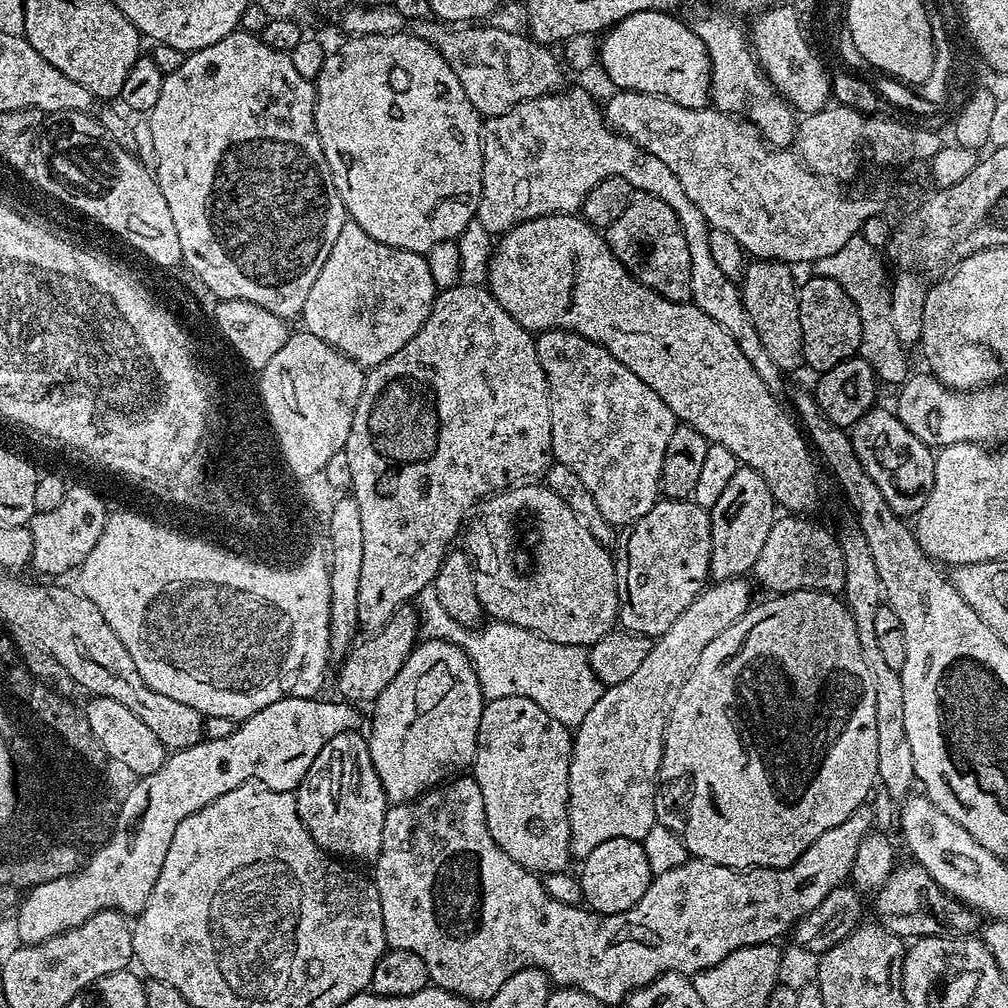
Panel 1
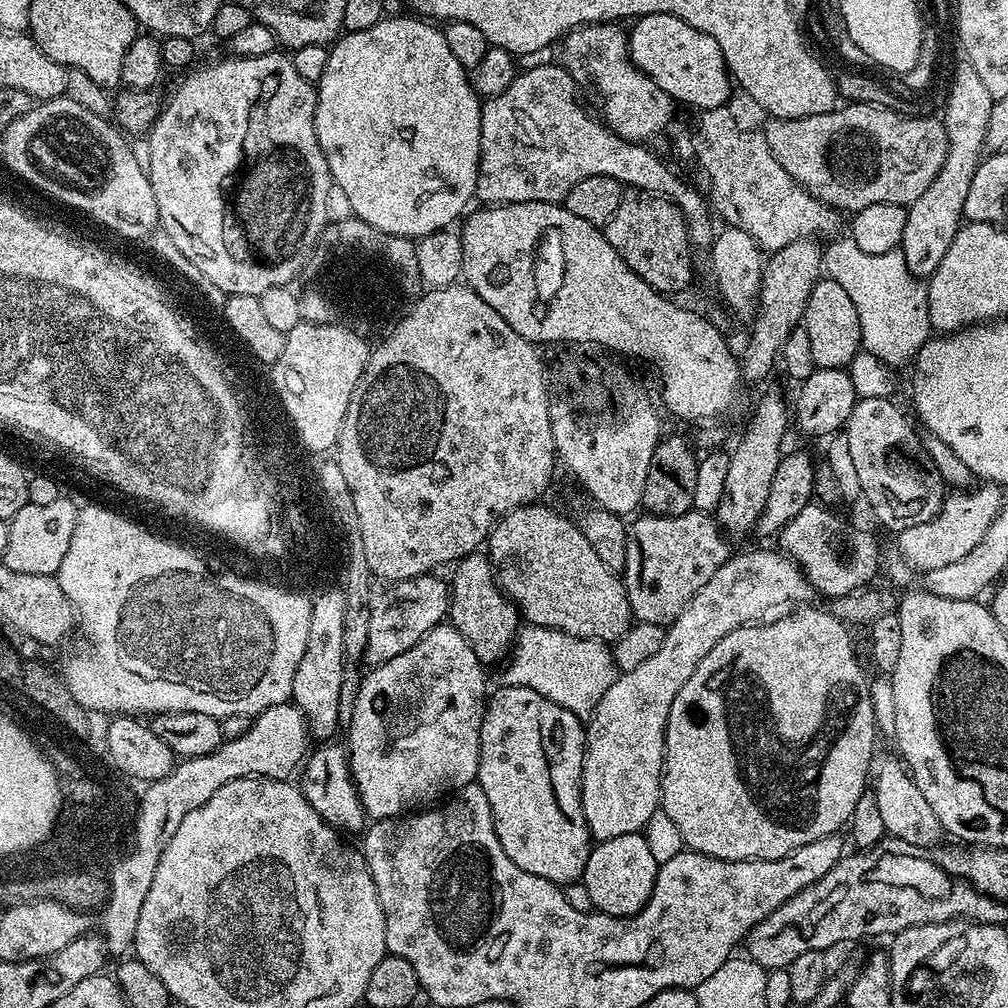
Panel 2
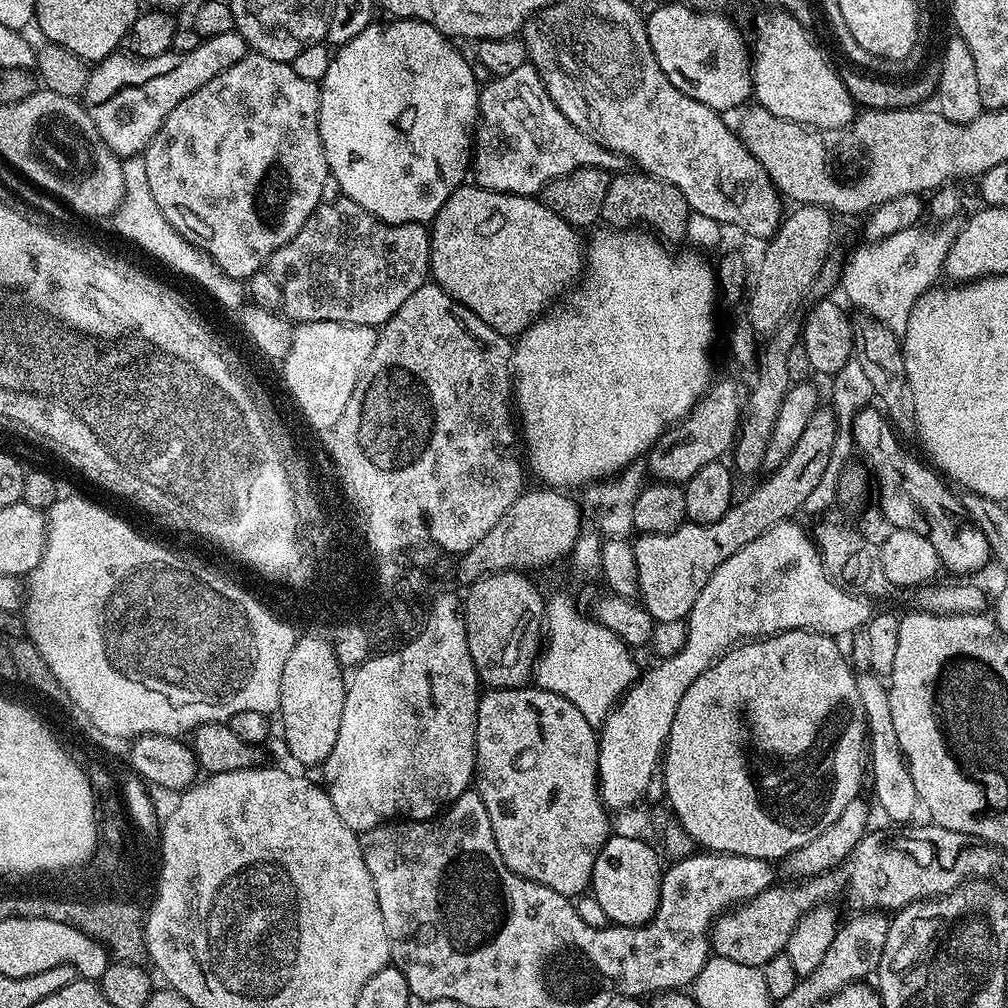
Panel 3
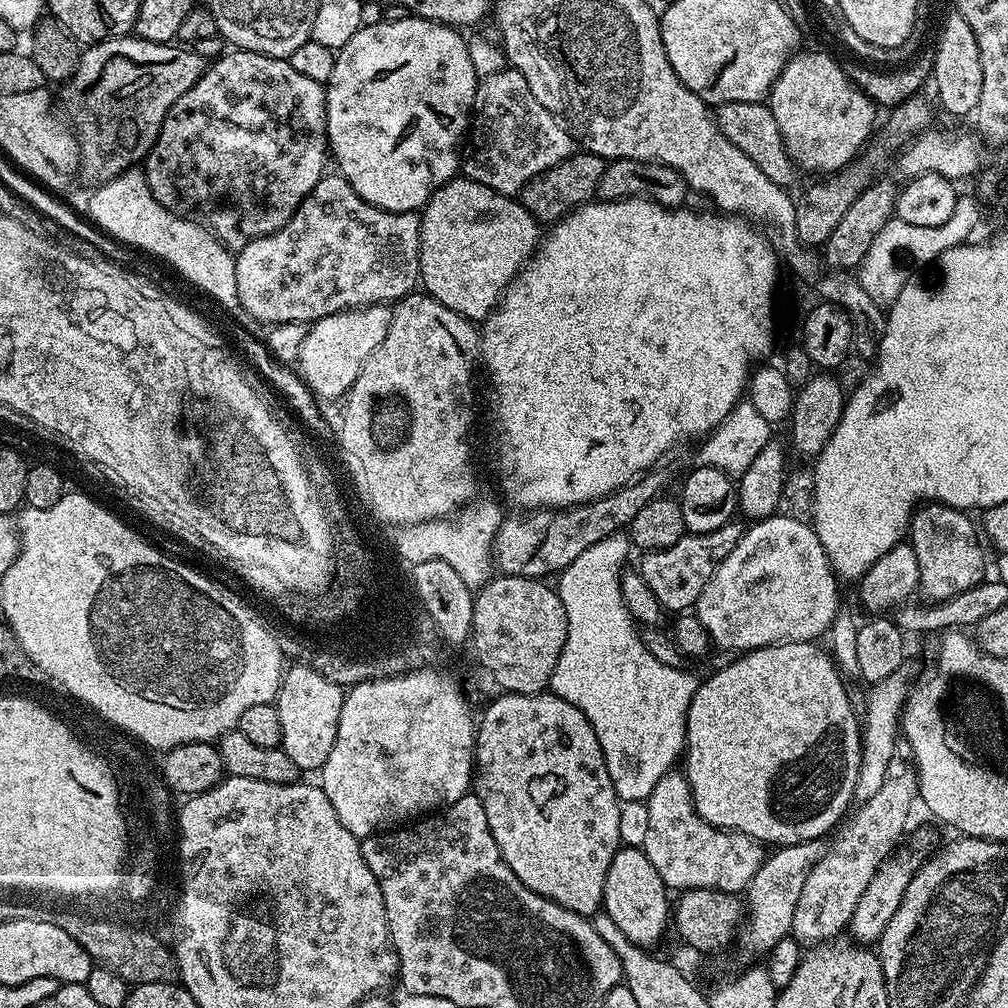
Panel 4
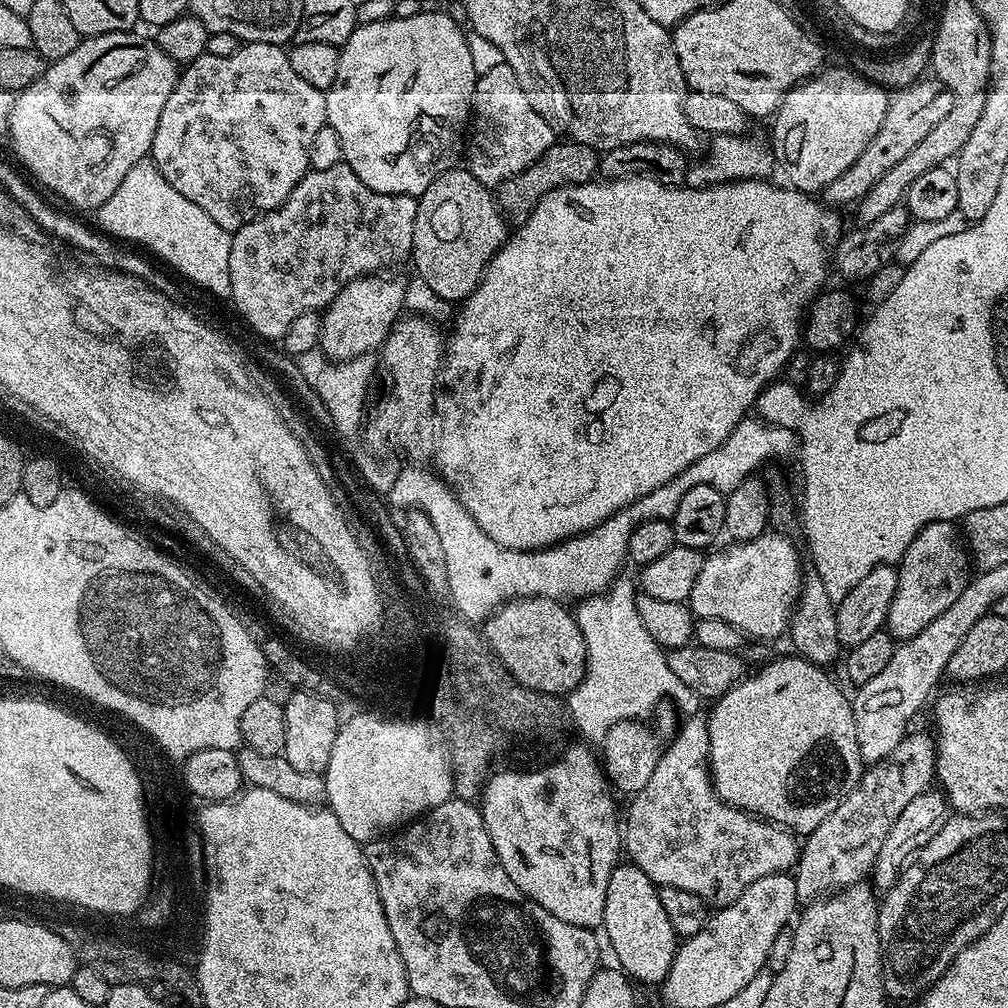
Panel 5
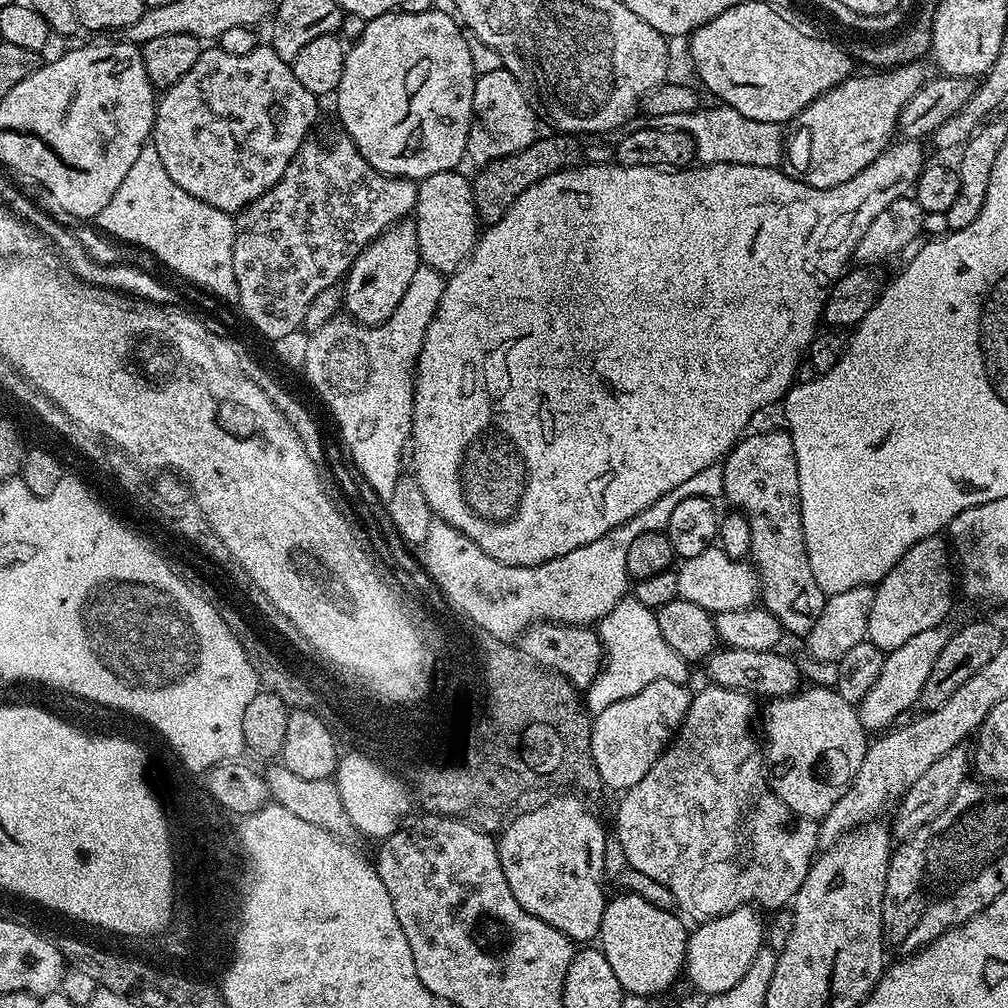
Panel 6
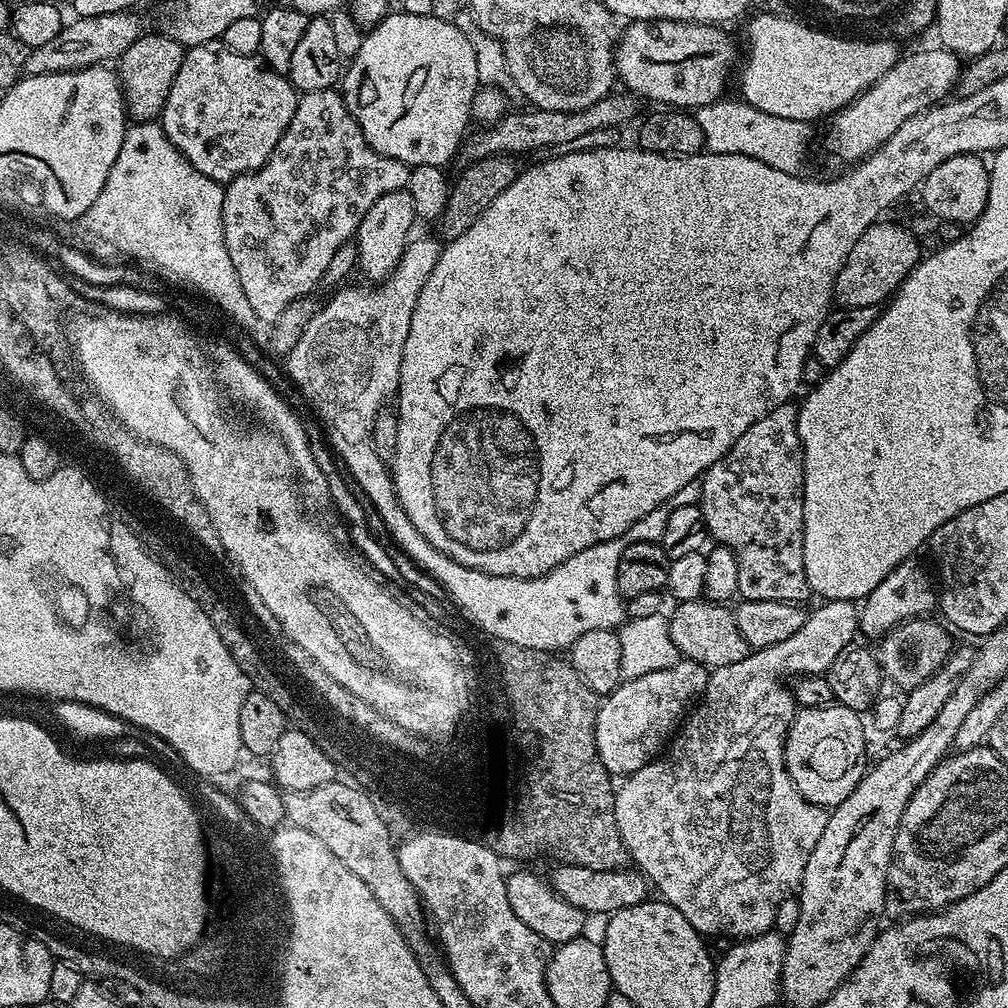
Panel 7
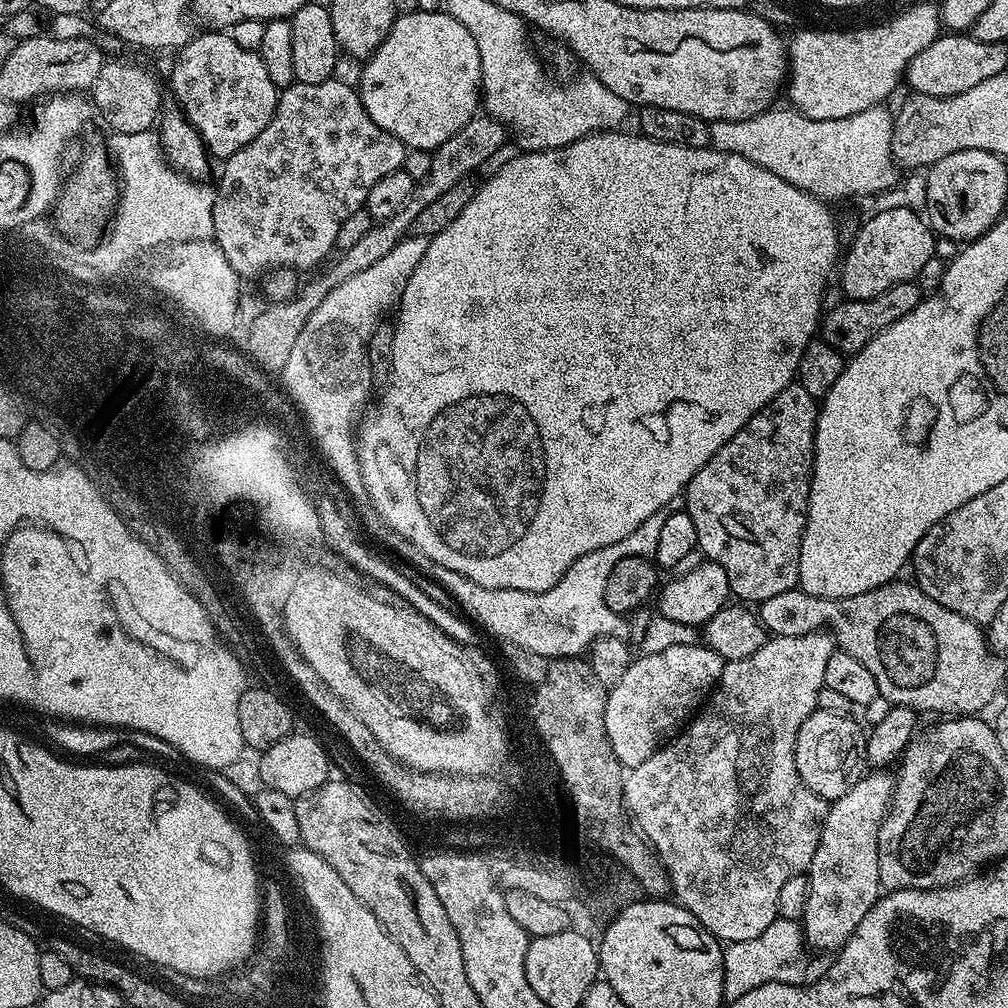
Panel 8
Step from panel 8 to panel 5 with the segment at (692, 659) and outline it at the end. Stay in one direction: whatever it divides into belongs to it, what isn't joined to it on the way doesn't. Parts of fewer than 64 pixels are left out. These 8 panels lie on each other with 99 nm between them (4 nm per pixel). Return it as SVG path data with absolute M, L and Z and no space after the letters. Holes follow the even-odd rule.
M664 702L657 707L654 713L657 733L640 732L640 726L642 726L640 720L623 720L608 731L606 738L602 741L602 748L604 748L602 767L605 776L608 778L609 785L617 793L628 792L627 794L635 794L642 790L642 786L646 786L646 782L650 782L650 774L654 774L654 766L658 766L660 761L662 751L660 736L664 739L664 742L668 742L676 735L678 731L676 716L678 717L677 709L671 703Z

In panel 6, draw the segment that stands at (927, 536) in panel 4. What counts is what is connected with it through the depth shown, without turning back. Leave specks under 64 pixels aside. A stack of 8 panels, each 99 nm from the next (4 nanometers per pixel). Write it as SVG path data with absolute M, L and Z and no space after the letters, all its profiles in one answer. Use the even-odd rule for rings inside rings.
M935 536L916 543L875 587L867 634L871 643L878 646L881 652L892 652L916 634L939 627L949 614L954 572L950 570L952 564L947 545L941 540Z

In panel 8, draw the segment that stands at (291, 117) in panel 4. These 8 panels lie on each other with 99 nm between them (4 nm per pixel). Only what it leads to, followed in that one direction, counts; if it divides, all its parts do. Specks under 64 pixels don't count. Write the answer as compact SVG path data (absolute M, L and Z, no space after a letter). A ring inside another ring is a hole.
M204 30L201 33L201 36L200 33L193 35L175 53L176 61L172 64L172 92L176 95L175 103L185 118L196 127L209 153L213 157L227 158L254 142L254 138L258 138L258 134L266 130L270 118L276 112L278 90L274 82L270 82L270 73L266 71L259 52L242 50L242 46L238 46L232 35L224 30Z

